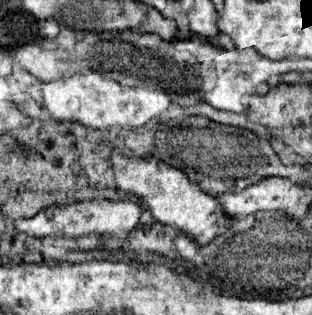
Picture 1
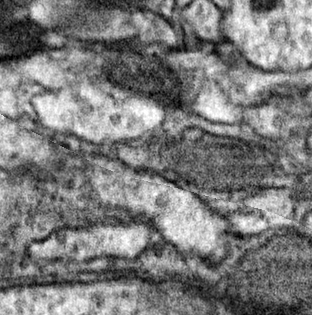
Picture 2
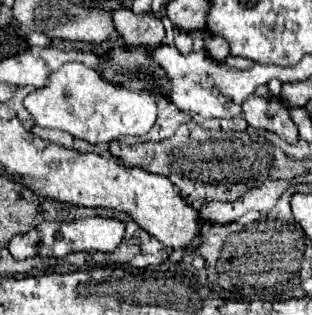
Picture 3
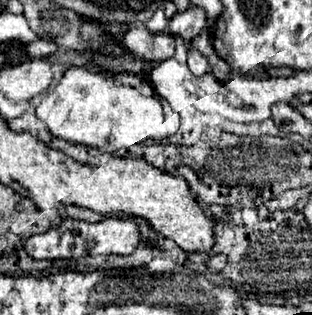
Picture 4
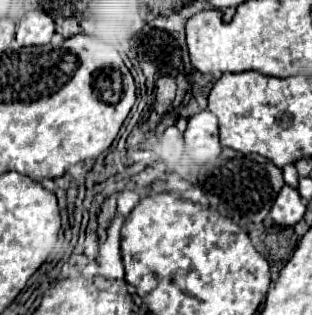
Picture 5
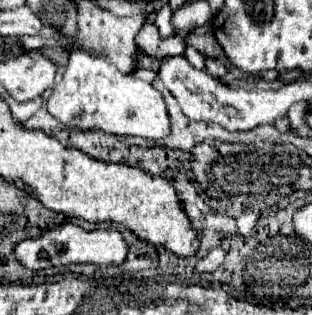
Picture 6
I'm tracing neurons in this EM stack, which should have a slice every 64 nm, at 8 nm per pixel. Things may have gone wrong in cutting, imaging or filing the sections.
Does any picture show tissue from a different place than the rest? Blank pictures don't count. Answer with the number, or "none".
5

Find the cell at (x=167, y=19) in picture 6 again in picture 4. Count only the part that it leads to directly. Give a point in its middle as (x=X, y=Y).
(x=159, y=23)

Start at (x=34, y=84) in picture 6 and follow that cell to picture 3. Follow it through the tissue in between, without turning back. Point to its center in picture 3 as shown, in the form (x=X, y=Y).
(x=28, y=69)

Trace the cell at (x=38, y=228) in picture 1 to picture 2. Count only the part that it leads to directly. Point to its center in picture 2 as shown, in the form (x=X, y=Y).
(x=129, y=241)

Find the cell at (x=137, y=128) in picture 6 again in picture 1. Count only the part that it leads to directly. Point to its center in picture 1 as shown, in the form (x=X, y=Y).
(x=87, y=100)

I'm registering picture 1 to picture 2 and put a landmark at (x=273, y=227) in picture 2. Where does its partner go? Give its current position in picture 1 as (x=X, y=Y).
(x=262, y=208)

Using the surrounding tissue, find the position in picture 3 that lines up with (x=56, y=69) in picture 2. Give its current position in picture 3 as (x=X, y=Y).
(x=46, y=69)

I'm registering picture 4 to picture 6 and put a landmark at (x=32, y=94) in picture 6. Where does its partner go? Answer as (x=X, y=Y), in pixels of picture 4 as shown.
(x=25, y=99)

